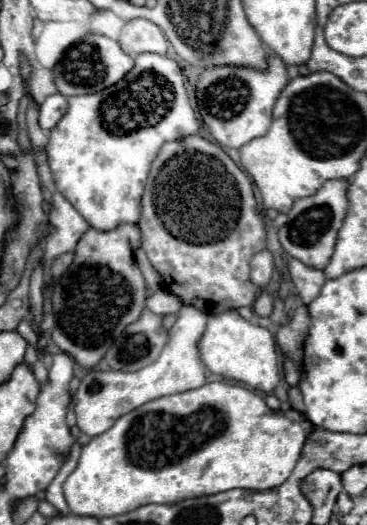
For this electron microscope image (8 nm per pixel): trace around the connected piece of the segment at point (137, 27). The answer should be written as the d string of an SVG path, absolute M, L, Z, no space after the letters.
M143 18L125 22L117 42L129 56L137 56L141 52L155 52L155 54L167 52L167 38L161 32L161 28Z

